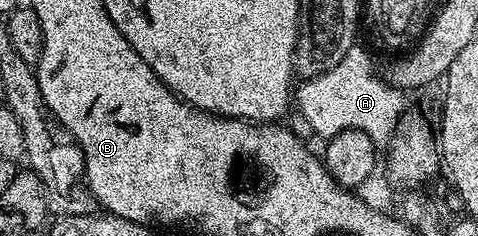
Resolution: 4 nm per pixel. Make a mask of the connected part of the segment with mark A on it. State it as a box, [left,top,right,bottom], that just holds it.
[297,46,409,146]

